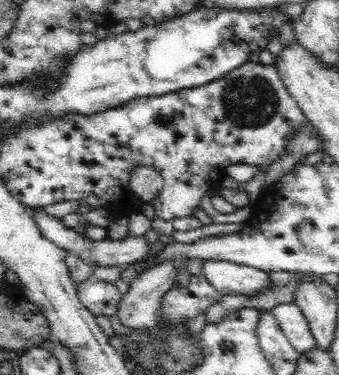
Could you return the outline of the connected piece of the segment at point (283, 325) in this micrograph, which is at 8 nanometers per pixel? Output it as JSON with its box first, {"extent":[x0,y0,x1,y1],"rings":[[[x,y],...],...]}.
{"extent":[272,301,316,353],"rings":[[[293,301],[277,304],[272,312],[281,332],[299,353],[316,346],[306,318]]]}

